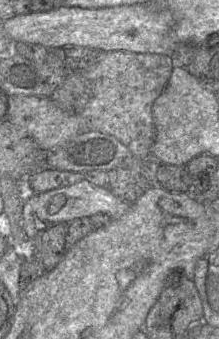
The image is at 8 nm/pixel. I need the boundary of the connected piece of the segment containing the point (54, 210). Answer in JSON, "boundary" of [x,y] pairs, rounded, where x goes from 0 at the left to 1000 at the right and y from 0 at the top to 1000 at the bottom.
{"boundary":[[[379,528],[315,549],[146,569],[100,611],[96,670],[132,702],[155,705],[178,681],[237,661],[311,661],[347,643],[416,640],[443,628],[475,628],[507,643],[534,643],[571,631],[594,605],[525,578],[489,552],[443,549]]]}

